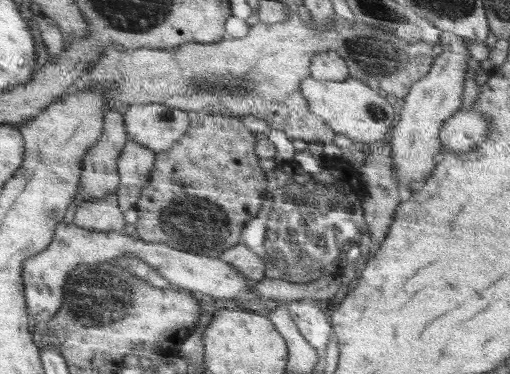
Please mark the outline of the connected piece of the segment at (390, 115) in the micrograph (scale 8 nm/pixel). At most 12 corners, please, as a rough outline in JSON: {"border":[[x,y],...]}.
{"border":[[349,77],[300,88],[336,134],[379,143],[397,121],[372,86]]}

